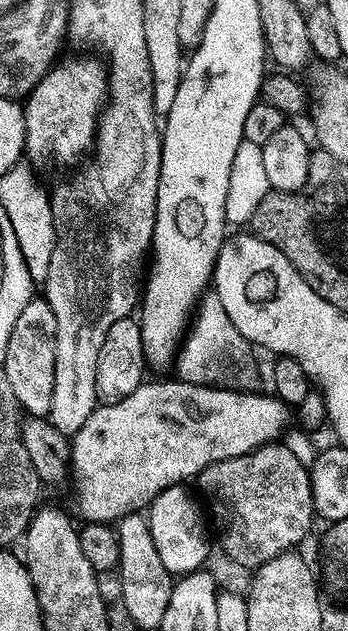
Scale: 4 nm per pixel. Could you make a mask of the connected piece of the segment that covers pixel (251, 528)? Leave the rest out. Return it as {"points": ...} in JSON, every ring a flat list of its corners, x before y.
{"points":[[282,444,259,446,249,454,212,462,195,479,195,485,201,489,205,502,209,505,209,514,213,517,213,526,217,529,217,538,221,541,221,550,237,566,256,568,279,553,290,551,309,534,313,526,315,511,313,508,313,483,310,471,297,459,293,450]]}

